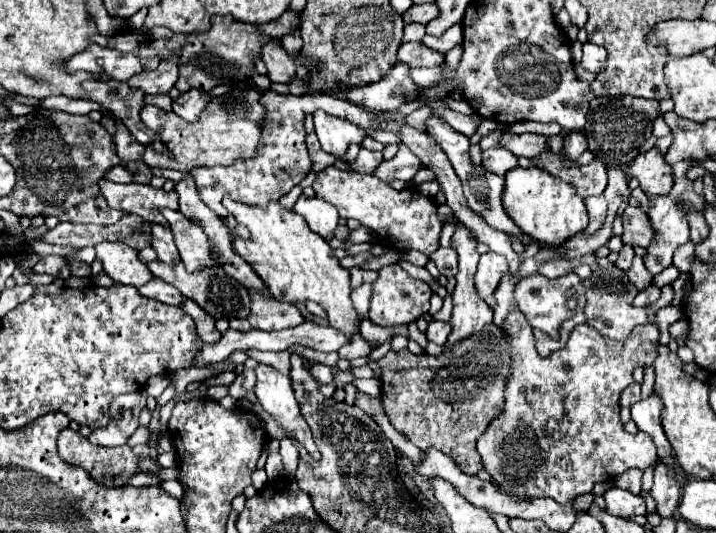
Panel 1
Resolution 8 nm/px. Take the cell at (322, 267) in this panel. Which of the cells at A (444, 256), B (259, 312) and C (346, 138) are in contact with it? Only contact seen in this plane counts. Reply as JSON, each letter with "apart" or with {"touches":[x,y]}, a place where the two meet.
{"A":"apart","B":{"touches":[281,301]},"C":"apart"}

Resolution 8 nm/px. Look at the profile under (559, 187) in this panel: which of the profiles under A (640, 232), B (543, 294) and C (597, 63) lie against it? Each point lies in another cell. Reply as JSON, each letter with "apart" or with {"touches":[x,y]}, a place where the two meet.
{"A":"apart","B":"apart","C":"apart"}

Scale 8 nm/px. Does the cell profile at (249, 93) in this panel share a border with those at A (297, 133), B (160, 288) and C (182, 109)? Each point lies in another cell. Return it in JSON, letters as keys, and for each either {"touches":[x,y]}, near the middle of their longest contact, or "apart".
{"A":{"touches":[257,146]},"B":"apart","C":{"touches":[189,120]}}

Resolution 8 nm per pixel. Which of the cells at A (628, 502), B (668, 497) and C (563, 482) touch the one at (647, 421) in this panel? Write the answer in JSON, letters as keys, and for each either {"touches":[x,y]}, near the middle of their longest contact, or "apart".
{"A":"apart","B":{"touches":[665,465]},"C":{"touches":[653,442]}}

